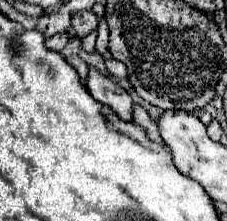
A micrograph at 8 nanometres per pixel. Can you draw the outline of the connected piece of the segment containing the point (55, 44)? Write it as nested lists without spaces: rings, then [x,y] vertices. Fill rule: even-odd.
[[[61,32],[61,34],[57,34],[57,36],[47,38],[47,40],[45,40],[45,48],[47,48],[47,50],[53,50],[53,52],[61,52],[63,46],[67,44],[67,40],[69,40],[69,36],[67,36],[65,32]]]

